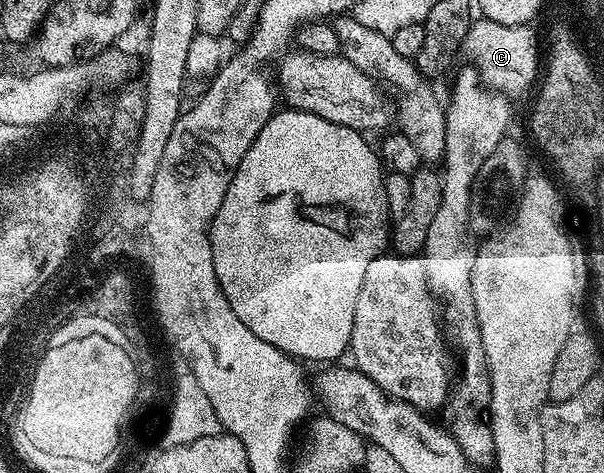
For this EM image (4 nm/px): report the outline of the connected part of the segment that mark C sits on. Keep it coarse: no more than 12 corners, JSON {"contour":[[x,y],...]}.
{"contour":[[481,17],[462,47],[497,94],[520,94],[542,66],[531,25]]}

